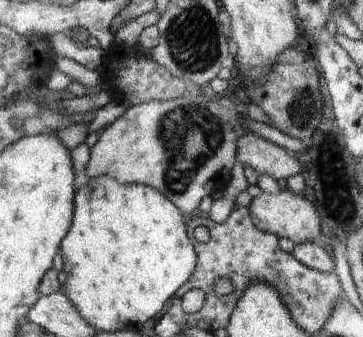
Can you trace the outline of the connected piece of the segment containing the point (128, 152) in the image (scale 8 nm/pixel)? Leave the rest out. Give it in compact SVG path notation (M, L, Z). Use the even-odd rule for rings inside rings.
M189 94L188 99L176 99L176 101L149 101L146 103L130 106L118 119L106 126L106 129L100 134L97 143L90 150L90 161L86 166L86 173L89 178L95 178L100 175L109 175L117 179L121 184L144 184L157 189L165 195L174 205L184 214L192 213L194 209L199 207L200 201L212 193L216 189L224 189L231 177L231 171L234 167L237 155L237 139L240 136L238 125L235 122L237 115L234 111L229 111L219 103L218 98L212 101L210 96L202 96L197 94Z

